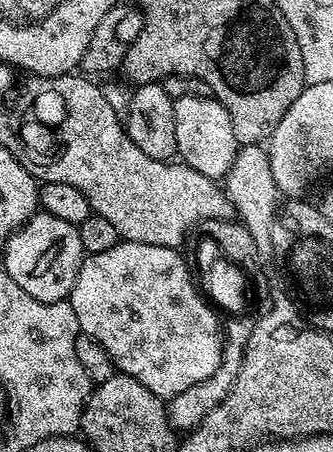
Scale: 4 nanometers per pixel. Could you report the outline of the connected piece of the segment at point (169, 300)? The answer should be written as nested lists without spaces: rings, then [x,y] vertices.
[[[120,240],[115,246],[108,248],[108,252],[86,254],[82,259],[82,267],[76,276],[76,284],[68,299],[72,312],[76,312],[79,331],[87,334],[92,340],[98,341],[107,350],[108,356],[121,373],[126,374],[129,378],[134,378],[140,384],[144,384],[144,388],[148,388],[148,392],[152,392],[163,400],[176,397],[180,392],[192,388],[192,384],[200,384],[200,380],[208,380],[208,376],[212,376],[212,372],[216,372],[216,368],[220,368],[220,360],[222,359],[223,323],[221,321],[218,323],[217,316],[212,311],[206,310],[207,299],[200,293],[195,279],[194,282],[190,279],[190,274],[186,271],[186,262],[178,253],[179,251],[172,246],[157,246],[156,244],[140,244],[139,242]]]

